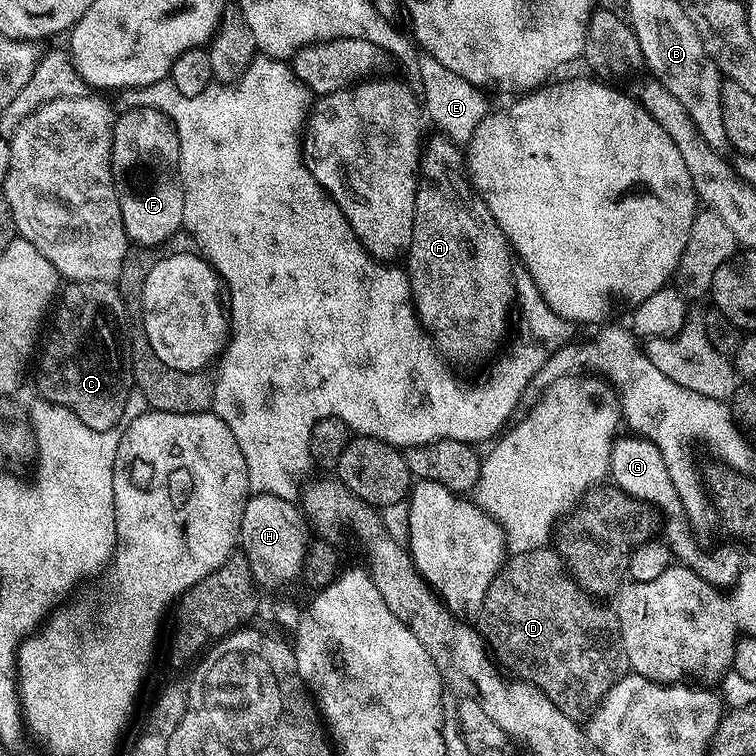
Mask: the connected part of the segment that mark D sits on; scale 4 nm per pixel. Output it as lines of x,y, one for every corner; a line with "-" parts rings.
555,547
535,548
522,554
511,554
505,559
500,573
486,590
486,598
478,613
478,631
491,655
509,673
542,689
550,702
554,702
554,706
563,712
587,713
595,709
604,695
630,672
615,611
611,607
603,608
600,604
603,603
589,596
578,587
575,580
566,575
565,566

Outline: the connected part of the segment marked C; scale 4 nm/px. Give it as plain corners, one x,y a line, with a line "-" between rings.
78,280
63,289
59,304
56,329
53,330
44,353
42,348
38,356
39,395
51,404
66,406
78,414
78,418
82,418
90,430
101,432
115,428
124,420
128,395
134,390
126,330
124,334
126,309
119,287
112,282

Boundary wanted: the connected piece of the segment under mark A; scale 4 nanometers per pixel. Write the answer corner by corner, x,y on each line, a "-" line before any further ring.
436,134
432,140
427,141
420,158
419,184
416,190
416,205
414,206
414,234
412,244
408,247
406,257
406,271
410,290
412,291
412,307
416,310
416,318
420,321
421,328
434,341
439,355
445,361
453,360
456,364
480,364
487,356
492,356
496,352
496,347
504,340
504,335
508,332
508,319
513,319
514,305
517,303
516,278
514,275
514,253
512,245
508,243
506,234
498,226
498,222
490,214
490,210
484,205
483,198
476,193
475,188
465,179
466,156
461,145
451,142
443,134

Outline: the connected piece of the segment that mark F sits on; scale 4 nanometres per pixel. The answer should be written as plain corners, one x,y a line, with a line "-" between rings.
132,106
115,117
112,125
112,181
116,187
122,222
133,245
155,249
184,228
184,190
180,182
180,143
170,117
158,108

